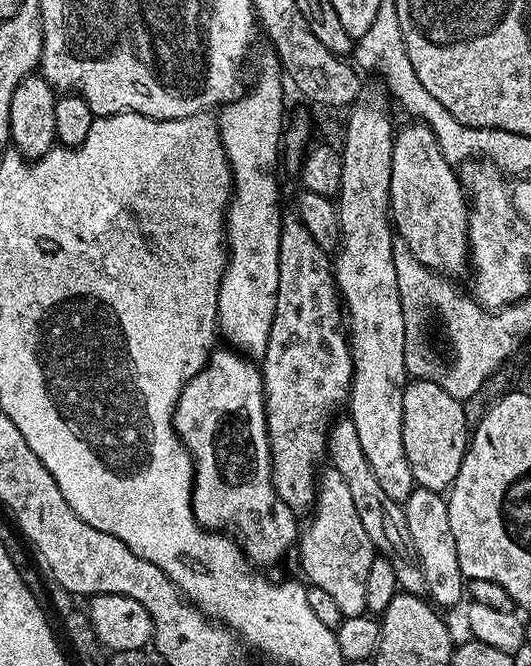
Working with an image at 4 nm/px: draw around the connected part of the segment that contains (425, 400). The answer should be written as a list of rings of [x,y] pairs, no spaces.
[[[416,378],[404,390],[404,425],[402,426],[402,442],[406,450],[408,464],[412,468],[413,481],[419,487],[429,488],[431,492],[443,493],[451,489],[458,478],[458,470],[462,466],[462,440],[456,440],[462,434],[462,424],[470,424],[470,416],[464,408],[442,388],[440,383],[430,378]]]

